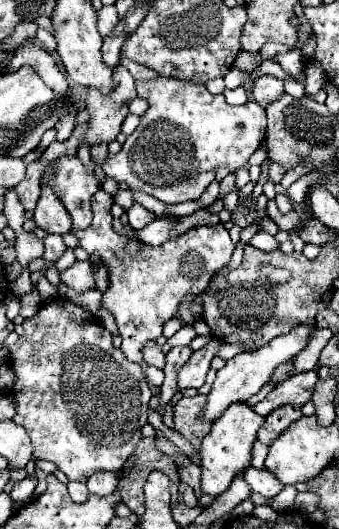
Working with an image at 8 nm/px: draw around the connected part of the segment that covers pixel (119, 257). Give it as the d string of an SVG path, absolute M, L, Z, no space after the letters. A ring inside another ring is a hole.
M97 190L93 196L93 222L87 230L75 234L89 254L99 254L103 266L109 270L109 288L103 294L103 308L107 308L119 328L123 338L121 350L127 360L141 364L141 348L147 340L157 340L163 332L163 324L171 320L179 308L179 302L185 294L201 294L213 274L225 268L231 260L235 244L229 232L219 226L199 226L191 228L175 240L167 240L163 246L153 248L135 238L121 238L111 222L111 194Z

